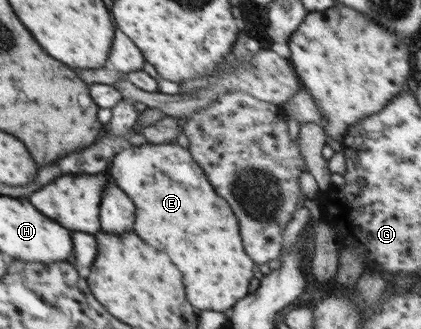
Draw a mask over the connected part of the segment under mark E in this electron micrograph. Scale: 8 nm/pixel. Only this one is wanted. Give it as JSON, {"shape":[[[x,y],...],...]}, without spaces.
{"shape":[[[177,141],[164,144],[141,144],[133,149],[125,149],[115,155],[111,161],[111,177],[113,181],[133,199],[137,207],[135,233],[157,251],[163,251],[171,257],[171,261],[183,273],[183,283],[187,287],[187,299],[197,309],[209,311],[227,311],[239,299],[243,299],[249,291],[249,281],[253,279],[255,263],[245,253],[239,237],[239,223],[223,197],[219,197],[209,185],[203,169],[193,161],[188,148]]]}

